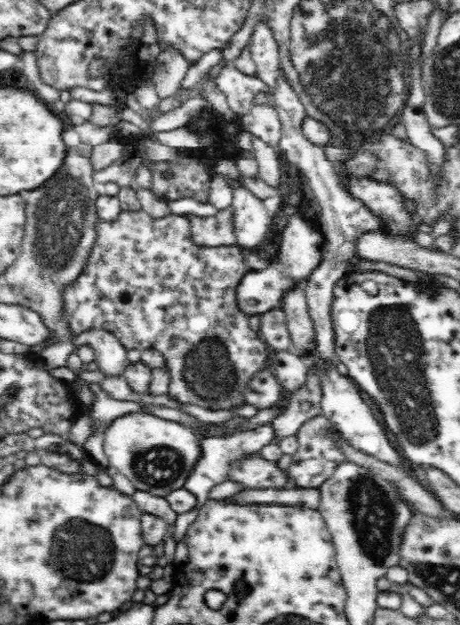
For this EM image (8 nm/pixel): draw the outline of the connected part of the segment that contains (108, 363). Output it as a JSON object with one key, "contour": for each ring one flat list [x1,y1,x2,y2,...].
{"contour":[[89,329,82,331,75,336,75,344,88,345,94,351,95,362,99,367,101,372,105,372,109,375,123,374,124,369,131,364,129,359,127,359,127,348,115,338,113,334,108,333,103,329]]}

